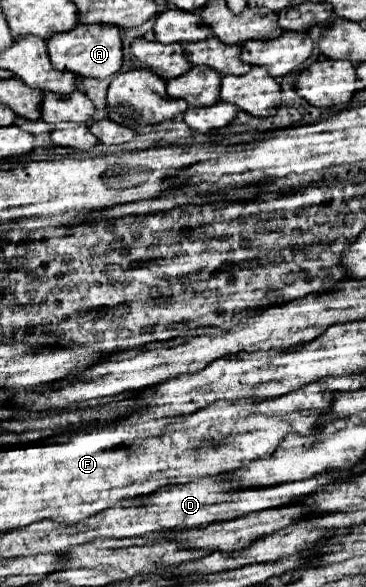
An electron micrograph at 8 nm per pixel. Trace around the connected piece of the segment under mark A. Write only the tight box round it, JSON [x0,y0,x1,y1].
[47,24,123,78]

